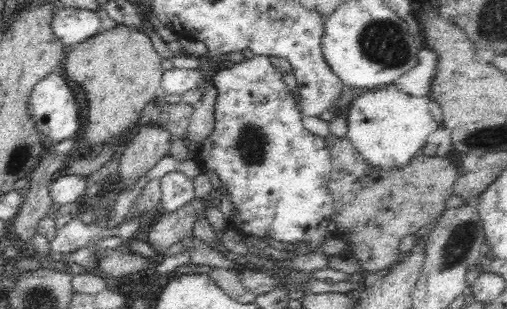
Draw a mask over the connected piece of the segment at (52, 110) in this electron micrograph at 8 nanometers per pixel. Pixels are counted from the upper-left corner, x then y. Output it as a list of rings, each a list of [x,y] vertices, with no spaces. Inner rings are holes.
[[[57,69],[47,75],[39,84],[35,85],[29,99],[29,114],[41,131],[43,144],[58,143],[67,138],[75,138],[83,119],[81,119],[81,107],[75,97],[73,87],[63,77],[62,70]]]

